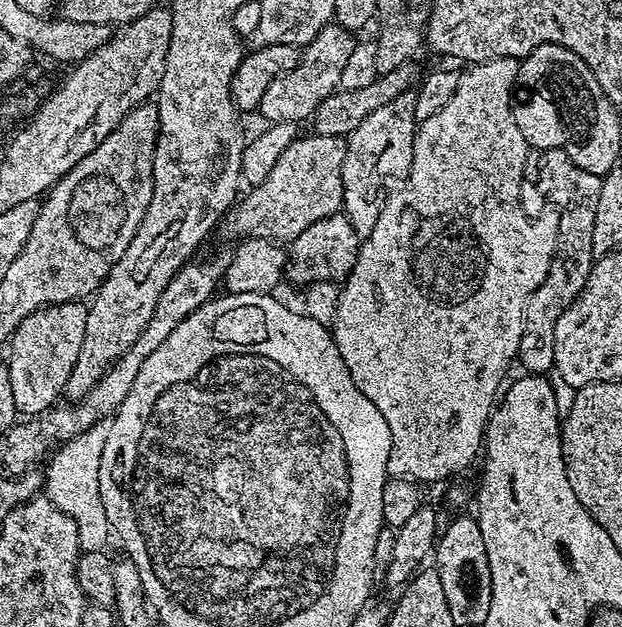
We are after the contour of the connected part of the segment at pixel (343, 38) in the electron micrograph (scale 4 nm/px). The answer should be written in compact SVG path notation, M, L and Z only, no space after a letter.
M331 23L326 25L317 35L302 49L302 58L298 68L288 75L276 79L268 91L264 91L264 99L260 106L260 114L264 122L275 123L282 121L304 122L315 114L317 109L329 96L340 89L340 74L351 57L356 44L356 37L343 25Z

